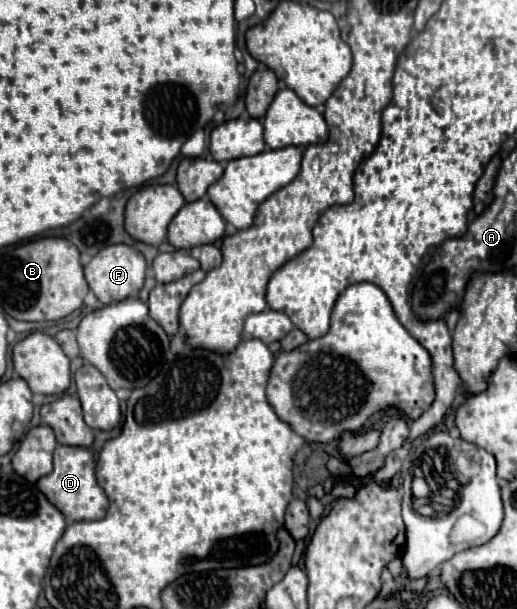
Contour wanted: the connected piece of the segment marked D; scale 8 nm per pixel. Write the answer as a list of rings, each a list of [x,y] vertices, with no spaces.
[[[59,445],[53,455],[53,471],[37,481],[37,487],[45,497],[69,519],[69,521],[91,521],[103,519],[109,507],[105,491],[95,479],[95,461],[85,447]]]

